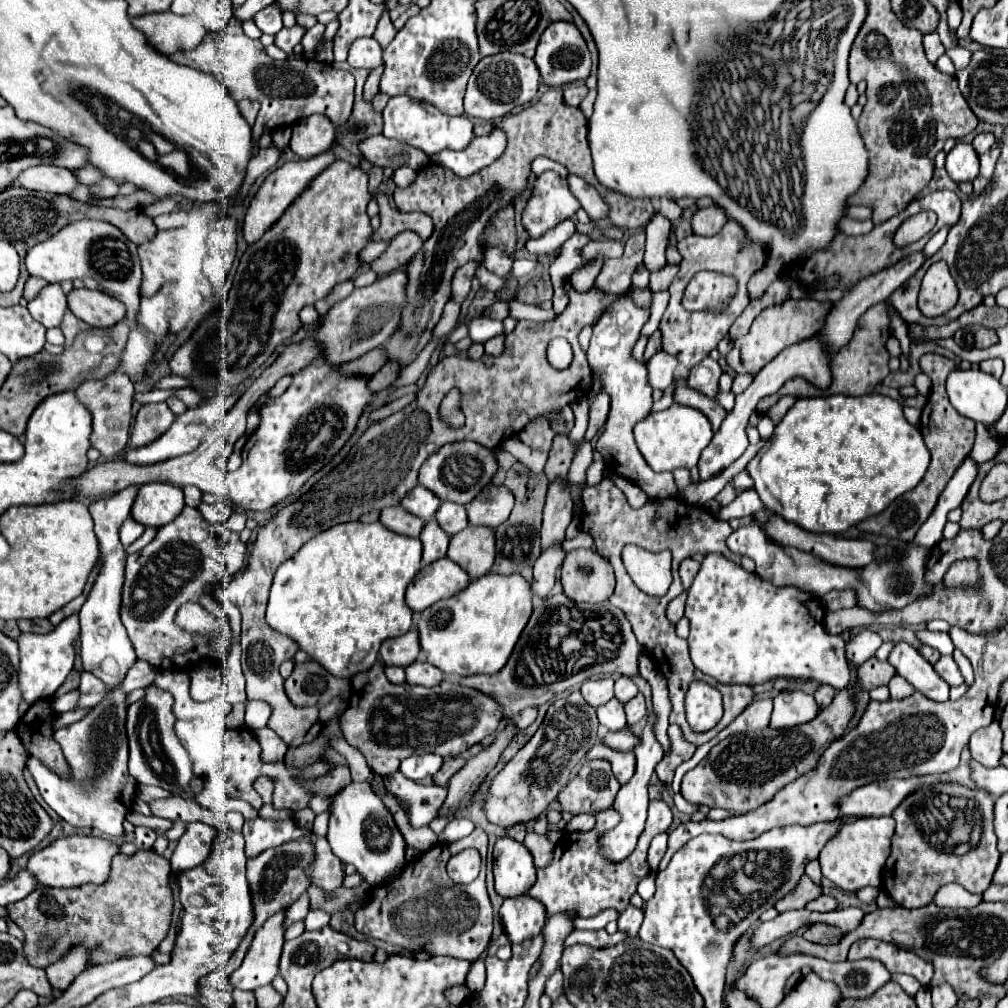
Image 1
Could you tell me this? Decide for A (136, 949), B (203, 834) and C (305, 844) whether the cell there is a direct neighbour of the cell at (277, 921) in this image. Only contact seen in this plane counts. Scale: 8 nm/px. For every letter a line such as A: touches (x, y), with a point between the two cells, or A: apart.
A: apart
B: apart
C: touches (257, 929)

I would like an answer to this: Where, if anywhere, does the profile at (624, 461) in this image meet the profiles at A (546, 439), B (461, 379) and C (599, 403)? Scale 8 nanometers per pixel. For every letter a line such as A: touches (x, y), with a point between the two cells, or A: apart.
A: apart
B: touches (604, 309)
C: touches (608, 411)

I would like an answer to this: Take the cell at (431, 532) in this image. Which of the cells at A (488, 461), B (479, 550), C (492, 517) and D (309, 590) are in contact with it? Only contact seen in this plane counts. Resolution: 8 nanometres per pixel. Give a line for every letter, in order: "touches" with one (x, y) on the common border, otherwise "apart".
A: apart
B: touches (448, 546)
C: apart
D: touches (422, 550)

